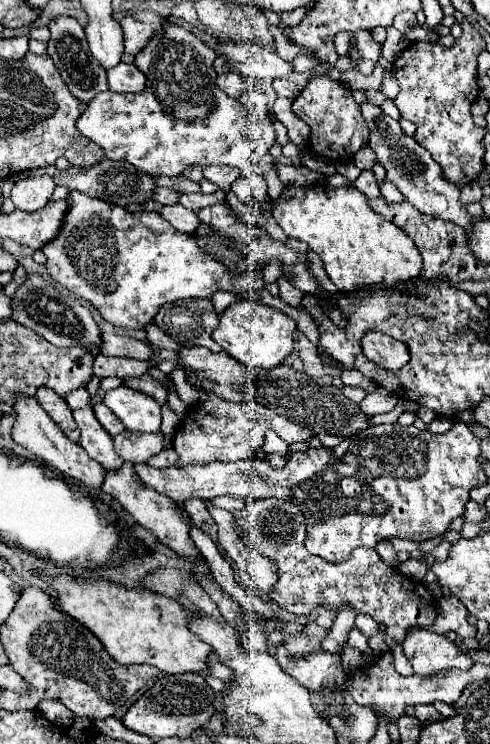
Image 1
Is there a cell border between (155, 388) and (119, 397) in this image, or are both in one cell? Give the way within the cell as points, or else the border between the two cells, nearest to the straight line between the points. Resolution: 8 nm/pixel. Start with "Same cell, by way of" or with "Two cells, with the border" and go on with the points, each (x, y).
Two cells, with the border (122, 385), (127, 386), (128, 388), (131, 388), (135, 391), (143, 392), (144, 394), (147, 394), (148, 396), (155, 398), (162, 405)

